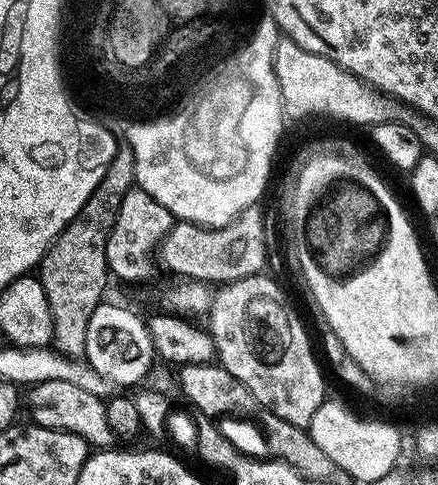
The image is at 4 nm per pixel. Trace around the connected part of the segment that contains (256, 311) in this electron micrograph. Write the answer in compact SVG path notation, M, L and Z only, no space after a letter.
M267 274L249 276L221 285L213 293L208 311L208 331L214 340L216 360L272 414L307 429L312 416L327 399L323 365L310 349L312 336L306 333L286 292Z

